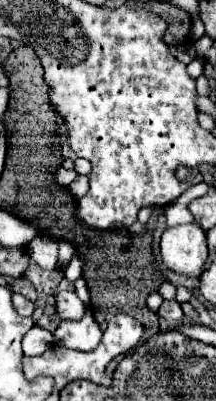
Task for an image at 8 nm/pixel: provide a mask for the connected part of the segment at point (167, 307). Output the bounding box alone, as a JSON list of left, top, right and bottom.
[158,300,184,320]

